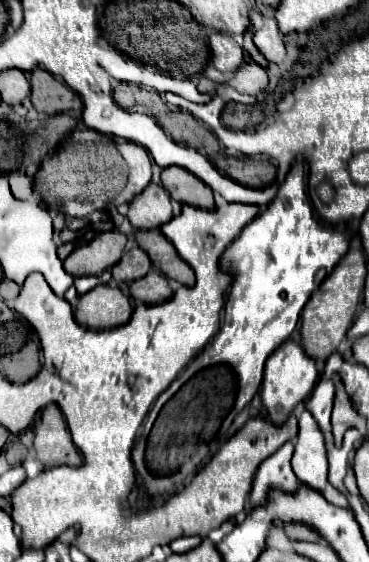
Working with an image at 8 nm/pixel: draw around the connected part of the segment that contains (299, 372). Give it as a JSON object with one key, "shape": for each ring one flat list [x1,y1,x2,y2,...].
{"shape":[[288,340,278,350,274,350,264,366,264,380,262,380,262,388,260,388,262,406,266,408,270,420,278,426,284,424,288,420,288,416,292,414,294,406,304,402,310,396,310,392,316,386,316,378,318,378,316,364,312,358,306,356,306,352,302,350,302,346,298,342]]}

